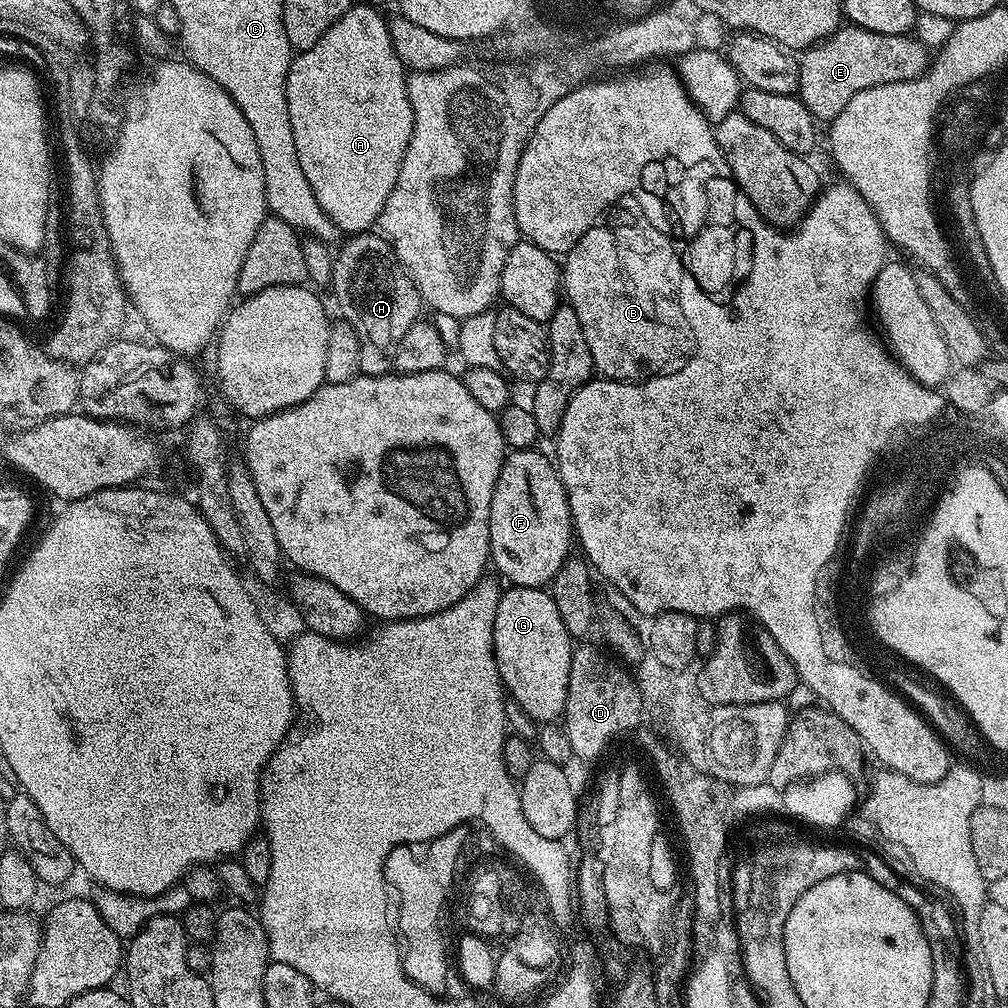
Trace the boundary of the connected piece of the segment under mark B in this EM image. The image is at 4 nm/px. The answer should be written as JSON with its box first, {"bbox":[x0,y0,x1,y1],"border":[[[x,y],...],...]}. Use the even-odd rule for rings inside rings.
{"bbox":[562,226,686,382],"border":[[[593,226],[590,231],[588,231],[586,234],[582,234],[582,238],[575,244],[575,246],[572,248],[572,251],[570,253],[570,256],[565,257],[562,262],[562,292],[563,295],[566,297],[567,303],[571,306],[571,308],[574,310],[574,314],[578,314],[578,322],[582,322],[582,334],[586,334],[586,346],[590,346],[590,354],[592,355],[592,363],[594,365],[595,371],[599,373],[603,379],[609,381],[609,382],[643,382],[645,380],[651,380],[654,376],[659,376],[662,373],[665,373],[668,369],[671,369],[673,367],[672,364],[675,362],[676,359],[679,358],[680,355],[686,352],[686,329],[684,326],[684,319],[682,318],[682,310],[678,310],[678,293],[676,292],[676,288],[678,287],[678,282],[684,280],[684,275],[681,273],[681,263],[679,259],[674,255],[673,251],[673,245],[672,245],[672,239],[669,236],[669,233],[666,232],[660,232],[658,229],[651,227],[651,226],[643,226],[644,228],[640,228],[637,230],[637,232],[631,232],[628,228],[620,228],[617,230],[617,232],[614,232],[610,228],[600,228],[601,226]],[[616,250],[622,250],[622,254],[626,254],[628,256],[628,260],[636,260],[636,258],[640,258],[646,266],[642,266],[642,276],[638,278],[638,276],[632,276],[632,272],[626,272],[626,268],[622,268],[622,266],[618,266],[618,260],[616,260],[616,256],[622,256],[620,252],[616,252]]]}

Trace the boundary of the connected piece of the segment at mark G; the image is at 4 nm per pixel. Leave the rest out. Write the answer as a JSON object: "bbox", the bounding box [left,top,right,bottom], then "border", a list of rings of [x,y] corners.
{"bbox":[494,586,574,725],"border":[[[512,586],[501,595],[494,620],[494,648],[500,680],[511,699],[537,725],[559,721],[568,702],[574,637],[544,588]]]}

